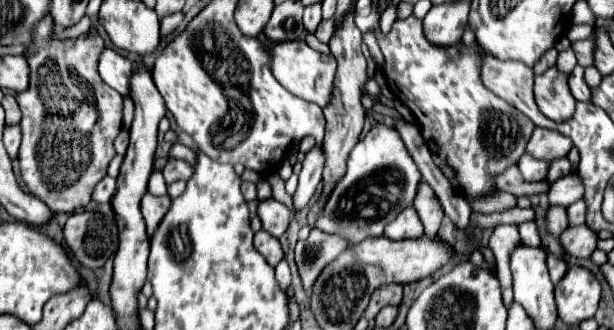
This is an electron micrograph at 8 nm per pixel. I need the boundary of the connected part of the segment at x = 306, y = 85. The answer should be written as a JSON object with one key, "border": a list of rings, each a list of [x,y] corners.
{"border":[[[264,34],[258,36],[272,52],[272,74],[276,76],[276,80],[290,90],[292,94],[314,102],[322,108],[326,108],[332,100],[332,84],[334,84],[334,76],[336,76],[336,62],[332,58],[332,54],[322,54],[312,50],[306,42],[302,40],[290,40],[290,42],[270,42],[266,40]]]}

